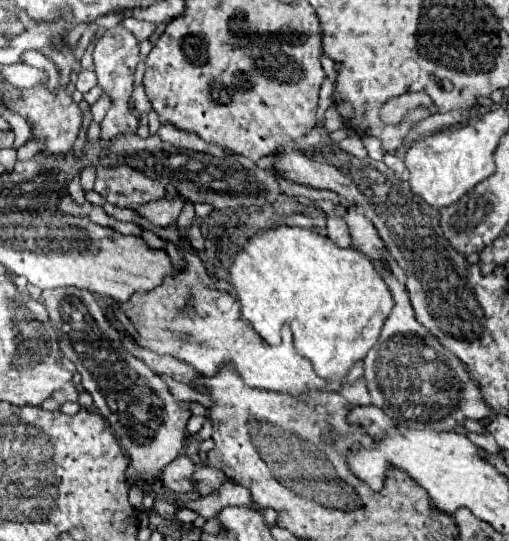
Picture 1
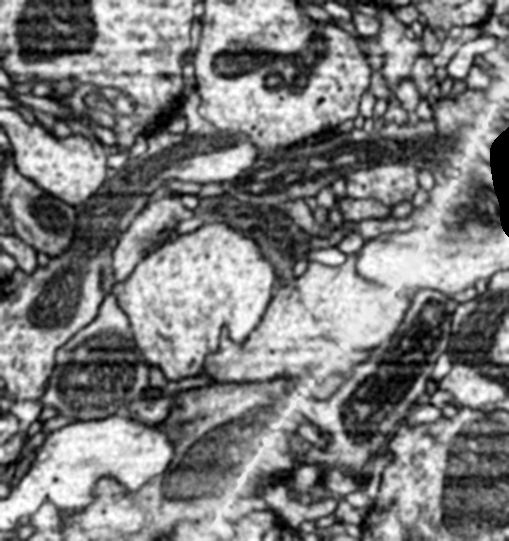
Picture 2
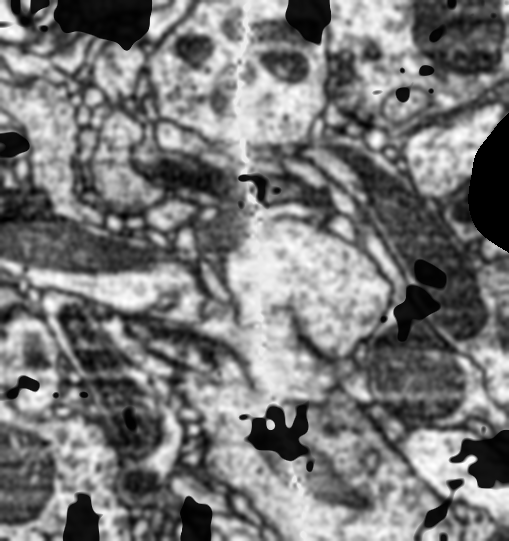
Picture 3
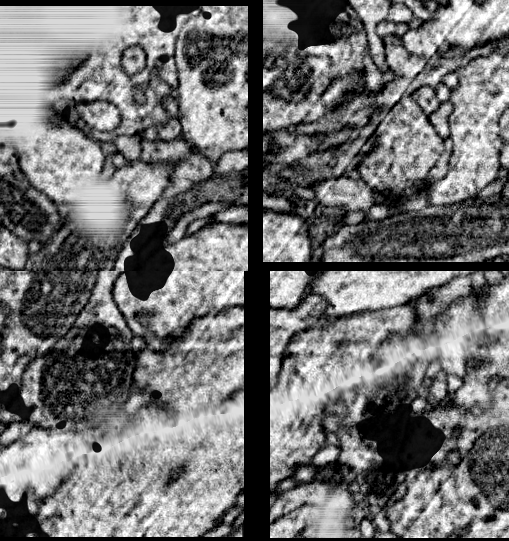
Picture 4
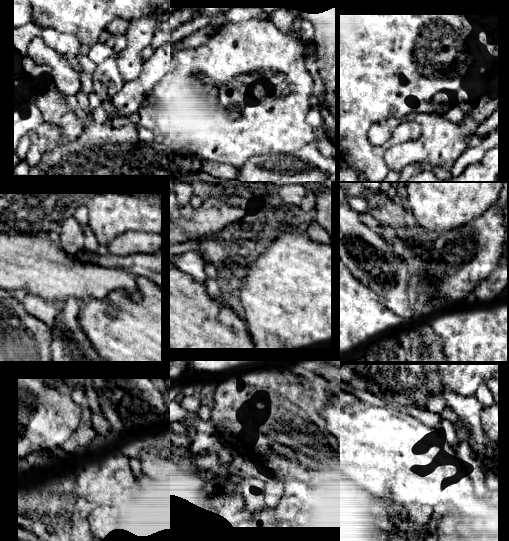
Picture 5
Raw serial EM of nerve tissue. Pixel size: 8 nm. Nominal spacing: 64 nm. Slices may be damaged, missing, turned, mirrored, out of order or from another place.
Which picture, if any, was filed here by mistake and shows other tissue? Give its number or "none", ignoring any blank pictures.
none

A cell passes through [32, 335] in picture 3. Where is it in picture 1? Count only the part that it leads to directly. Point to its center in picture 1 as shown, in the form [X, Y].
[16, 358]

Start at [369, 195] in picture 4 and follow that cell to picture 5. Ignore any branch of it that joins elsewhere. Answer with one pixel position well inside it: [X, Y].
[133, 242]

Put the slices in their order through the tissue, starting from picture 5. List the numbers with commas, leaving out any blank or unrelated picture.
5, 2, 1, 3, 4

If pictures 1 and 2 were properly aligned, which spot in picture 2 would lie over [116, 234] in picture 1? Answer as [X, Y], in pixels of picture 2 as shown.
[397, 228]

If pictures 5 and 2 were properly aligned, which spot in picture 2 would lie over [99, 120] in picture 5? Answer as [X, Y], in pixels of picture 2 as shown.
[429, 111]

